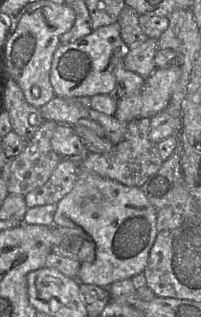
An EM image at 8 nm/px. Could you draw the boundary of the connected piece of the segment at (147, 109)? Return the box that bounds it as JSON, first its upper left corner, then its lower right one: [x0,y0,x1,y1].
[114,66,181,124]

